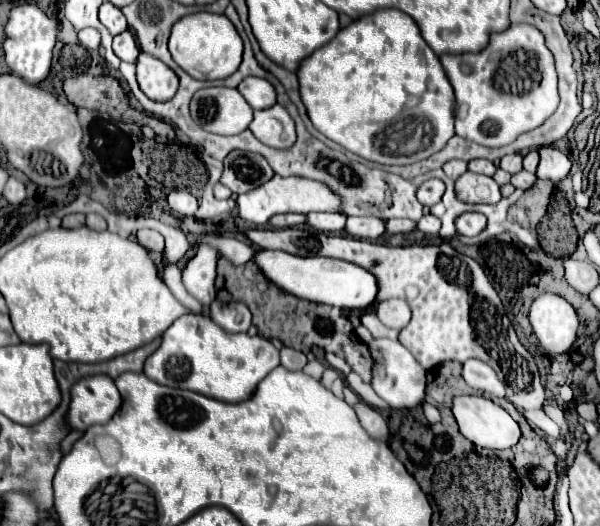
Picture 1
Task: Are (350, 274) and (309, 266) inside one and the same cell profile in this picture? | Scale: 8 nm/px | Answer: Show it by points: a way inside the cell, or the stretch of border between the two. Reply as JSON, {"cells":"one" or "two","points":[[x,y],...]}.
{"cells":"one","points":[[330,276]]}

